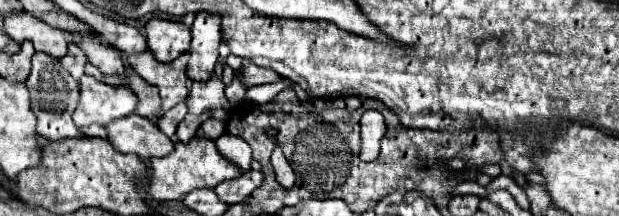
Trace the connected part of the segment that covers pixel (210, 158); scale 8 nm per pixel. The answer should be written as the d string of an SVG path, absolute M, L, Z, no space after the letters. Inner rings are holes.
M192 138L192 142L178 142L176 150L164 158L152 158L152 174L150 174L150 194L156 200L178 200L196 188L216 188L220 182L230 178L240 178L242 170L224 158L214 140L210 138Z

